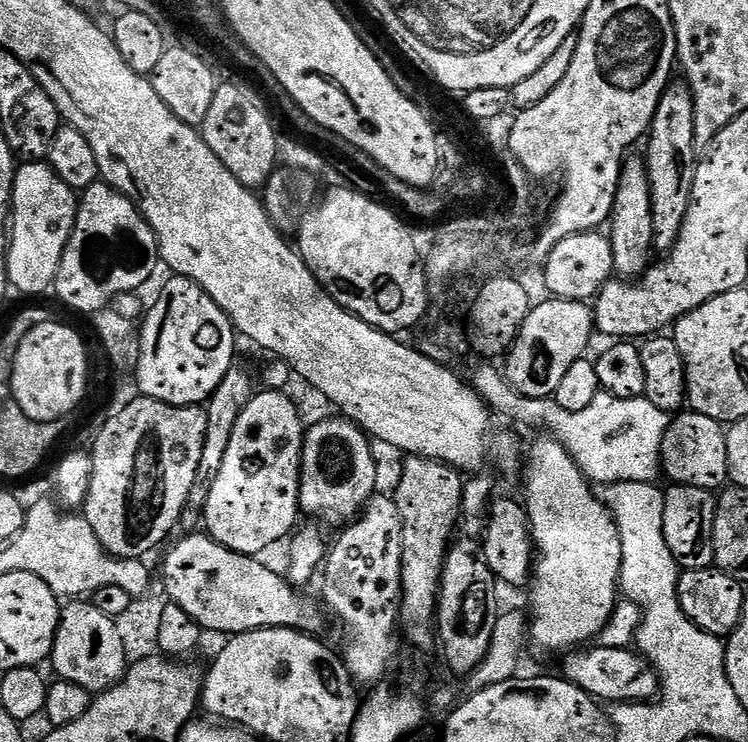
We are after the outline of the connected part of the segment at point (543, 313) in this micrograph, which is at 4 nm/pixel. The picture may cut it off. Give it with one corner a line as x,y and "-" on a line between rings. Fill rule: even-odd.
547,298
533,303
526,322
520,327
515,343
506,353
506,379
518,394
531,400
555,397
562,378
574,362
585,359
588,343
594,337
594,312
587,303
578,300

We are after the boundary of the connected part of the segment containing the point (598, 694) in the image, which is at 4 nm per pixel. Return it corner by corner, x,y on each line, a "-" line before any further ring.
598,646
596,648
589,647
585,650
576,650
571,654
565,655
563,679
569,680
574,686
578,686
582,690
586,690
588,694
597,700
617,703
643,703
651,701
659,693
659,680
656,672
651,668
651,664
644,659
643,656
635,651
628,651
622,648
614,648
612,646

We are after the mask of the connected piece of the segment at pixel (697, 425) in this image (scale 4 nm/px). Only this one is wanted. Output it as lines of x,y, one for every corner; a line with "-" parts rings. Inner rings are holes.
685,410
669,423
666,430
666,438
662,442
662,454
660,455
662,472
669,476
672,484
685,484
686,486
698,486
709,490
720,490
729,483
728,459
726,458
726,428
714,418
706,418
706,414
698,414
691,410

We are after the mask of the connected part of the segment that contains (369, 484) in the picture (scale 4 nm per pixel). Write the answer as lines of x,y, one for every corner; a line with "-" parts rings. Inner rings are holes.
339,418
340,420
320,420
316,425
309,427
304,433
304,449
302,450
302,458
300,459
300,506
305,513
309,512
312,516
321,516
324,520
329,520
330,523
336,524
339,520
343,522
351,522
360,515
365,504
372,499
376,488
376,456
372,453
374,447
373,441
347,418

